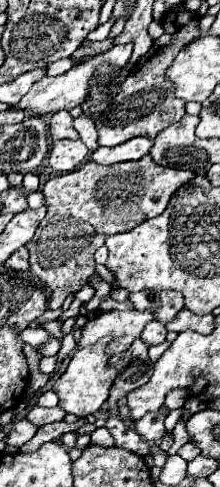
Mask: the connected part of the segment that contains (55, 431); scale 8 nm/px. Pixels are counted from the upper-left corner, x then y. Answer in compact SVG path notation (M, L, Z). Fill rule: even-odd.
M60 421L60 423L50 423L50 425L44 425L38 429L38 433L20 447L20 451L24 453L32 453L32 451L38 451L44 443L48 441L58 441L64 433L70 433L70 431L78 431L80 425L84 421L78 421L78 423L66 423L66 421Z

